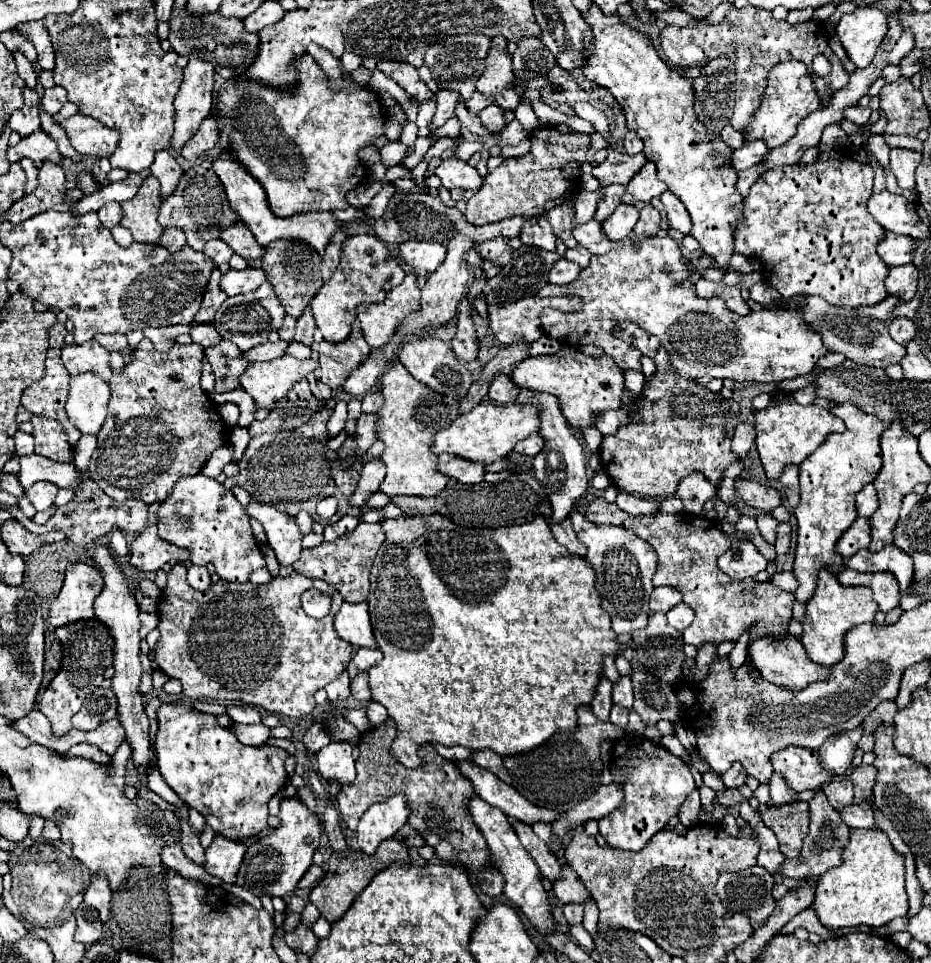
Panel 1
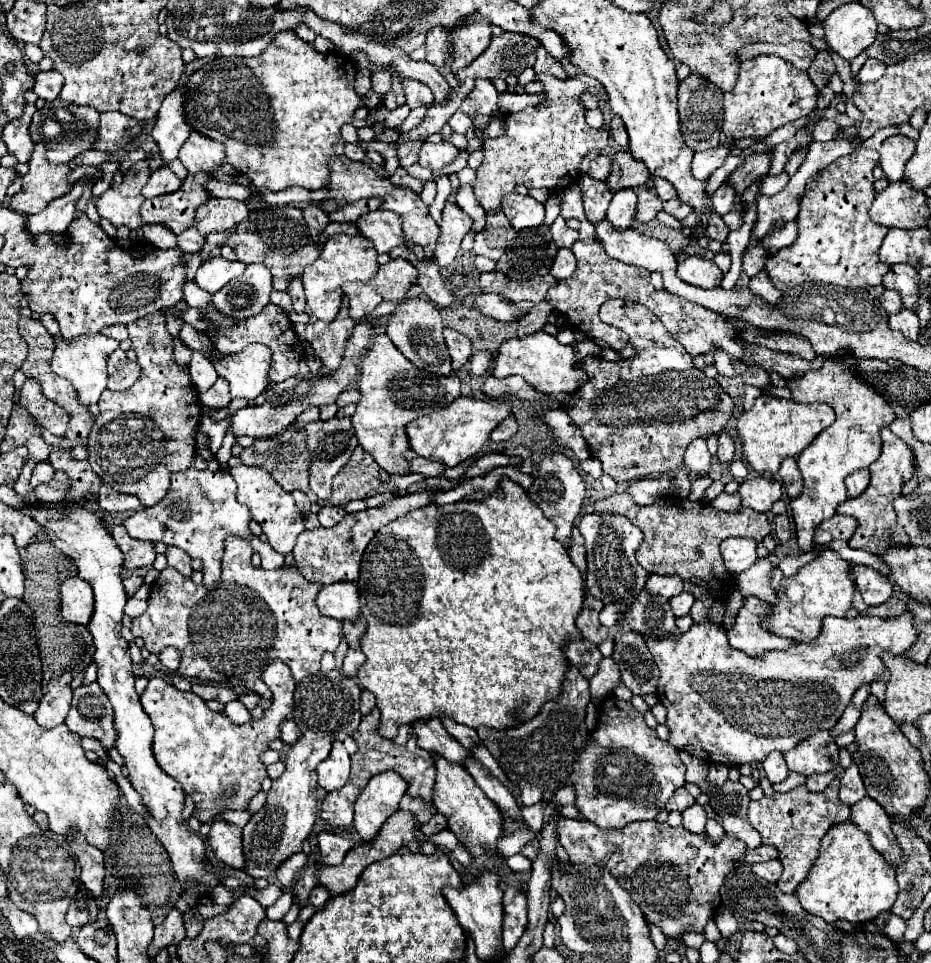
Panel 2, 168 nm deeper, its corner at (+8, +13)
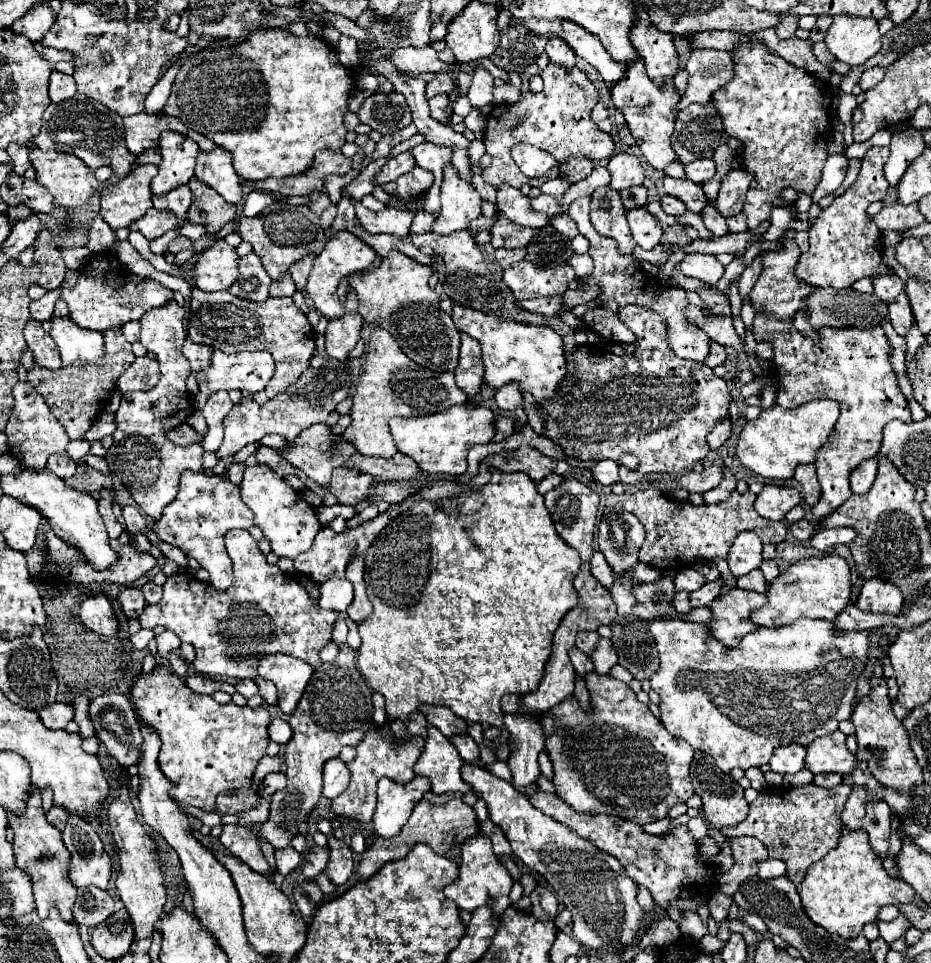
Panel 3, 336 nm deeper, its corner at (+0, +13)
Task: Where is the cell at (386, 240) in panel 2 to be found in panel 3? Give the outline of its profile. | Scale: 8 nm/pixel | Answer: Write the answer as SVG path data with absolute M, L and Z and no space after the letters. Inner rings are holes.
M354 202L356 218L364 226L366 232L370 234L392 234L396 238L406 238L414 212L410 210L400 210L400 208L384 208L380 212L372 212L364 208L360 202Z

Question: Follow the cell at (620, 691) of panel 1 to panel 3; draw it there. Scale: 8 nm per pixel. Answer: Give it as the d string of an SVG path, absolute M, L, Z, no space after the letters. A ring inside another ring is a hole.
M600 638L598 640L598 644L594 648L594 656L590 656L590 658L594 662L596 672L600 672L600 674L608 674L610 668L618 662L616 652L614 652L614 648L612 648L612 644L610 644L608 638Z

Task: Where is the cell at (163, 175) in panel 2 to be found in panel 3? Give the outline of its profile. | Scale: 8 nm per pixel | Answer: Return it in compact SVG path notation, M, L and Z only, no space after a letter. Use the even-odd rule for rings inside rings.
M184 184L184 188L176 188L176 192L168 192L168 196L154 196L152 202L154 202L156 210L168 210L176 216L176 220L178 220L176 230L178 230L188 222L186 212L188 212L190 202L192 202L192 192Z

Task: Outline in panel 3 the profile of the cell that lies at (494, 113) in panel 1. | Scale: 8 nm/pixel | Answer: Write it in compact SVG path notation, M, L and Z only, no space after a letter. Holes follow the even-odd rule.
M476 66L474 68L474 74L472 74L474 82L470 86L470 92L468 92L468 100L474 108L482 108L486 104L490 104L494 98L492 98L492 88L494 88L494 78L492 74L484 68L484 66Z

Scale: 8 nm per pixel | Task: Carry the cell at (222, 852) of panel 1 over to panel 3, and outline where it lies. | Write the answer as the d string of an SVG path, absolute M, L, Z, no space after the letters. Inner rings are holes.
M238 824L224 826L224 830L220 834L220 842L224 844L224 848L230 854L240 858L254 872L258 872L258 874L270 874L272 872L270 864L262 856L262 850L258 846L256 836L252 832L248 832L248 828L240 828Z

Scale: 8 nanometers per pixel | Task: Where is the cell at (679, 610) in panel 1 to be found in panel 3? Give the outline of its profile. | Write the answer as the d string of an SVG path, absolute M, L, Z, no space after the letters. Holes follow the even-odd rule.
M722 578L704 584L700 590L696 590L696 592L690 594L690 604L692 604L694 608L698 608L698 606L708 606L708 604L720 594L722 586L724 586L724 580L722 580Z

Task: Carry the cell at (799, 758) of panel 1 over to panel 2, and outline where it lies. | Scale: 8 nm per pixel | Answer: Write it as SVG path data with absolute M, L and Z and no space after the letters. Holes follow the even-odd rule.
M816 732L792 750L784 752L784 760L792 772L810 776L830 772L838 766L838 746L830 732Z

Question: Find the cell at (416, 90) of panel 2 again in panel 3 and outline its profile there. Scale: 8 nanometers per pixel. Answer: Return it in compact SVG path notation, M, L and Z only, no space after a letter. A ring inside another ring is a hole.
M438 94L434 98L430 98L430 112L432 112L432 118L442 122L442 124L448 124L450 122L450 112L448 112L448 94Z

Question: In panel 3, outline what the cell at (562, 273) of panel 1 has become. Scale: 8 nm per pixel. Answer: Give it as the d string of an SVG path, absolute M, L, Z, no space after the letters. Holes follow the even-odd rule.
M574 254L570 260L568 260L568 264L576 270L576 276L578 278L586 278L586 276L590 276L592 274L592 268L594 268L594 264L592 264L592 258L588 256L588 254Z

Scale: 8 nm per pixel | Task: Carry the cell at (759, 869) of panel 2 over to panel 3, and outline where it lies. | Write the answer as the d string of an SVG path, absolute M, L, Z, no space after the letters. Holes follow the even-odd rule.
M762 860L758 864L758 876L760 878L778 878L778 876L784 876L784 868L786 864L782 860Z

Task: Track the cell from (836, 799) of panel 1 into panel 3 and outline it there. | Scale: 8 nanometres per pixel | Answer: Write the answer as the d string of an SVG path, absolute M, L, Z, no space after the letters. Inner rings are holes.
M806 784L798 788L764 788L750 804L750 814L740 826L724 827L720 832L728 838L754 836L766 850L768 858L786 862L786 878L792 884L800 884L810 864L824 858L828 850L836 848L842 834L840 812L852 792L852 786L840 784L834 788L820 788Z

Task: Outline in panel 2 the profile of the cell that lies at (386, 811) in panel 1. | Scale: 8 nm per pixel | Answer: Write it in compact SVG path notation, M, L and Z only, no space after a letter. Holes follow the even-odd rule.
M384 772L372 776L364 792L356 800L354 828L370 842L378 828L398 810L398 802L406 794L406 784L398 772Z

